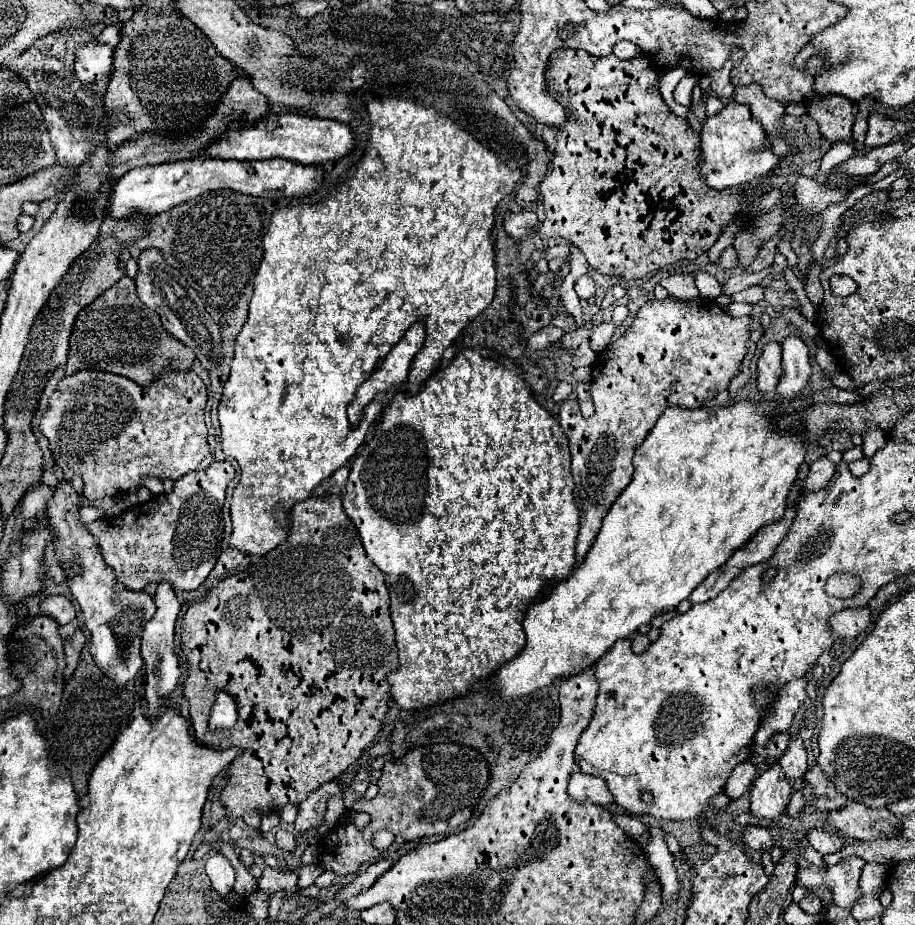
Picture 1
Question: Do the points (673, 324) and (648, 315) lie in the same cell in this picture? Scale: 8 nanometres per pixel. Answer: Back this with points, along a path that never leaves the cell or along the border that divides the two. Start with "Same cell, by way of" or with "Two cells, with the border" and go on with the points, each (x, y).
Same cell, by way of (662, 313)

